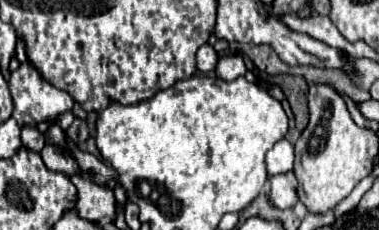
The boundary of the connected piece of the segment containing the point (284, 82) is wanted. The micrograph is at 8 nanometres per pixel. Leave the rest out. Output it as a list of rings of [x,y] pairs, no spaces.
[[[273,75],[269,77],[271,83],[279,85],[291,105],[291,111],[295,115],[297,129],[303,131],[309,121],[309,111],[307,111],[307,83],[303,77],[295,75]]]

